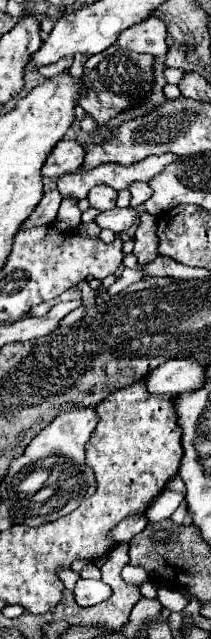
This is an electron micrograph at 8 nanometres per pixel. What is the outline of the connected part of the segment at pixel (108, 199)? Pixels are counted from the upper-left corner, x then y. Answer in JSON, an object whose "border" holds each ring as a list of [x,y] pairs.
{"border":[[[98,184],[98,188],[92,188],[90,190],[90,196],[88,196],[88,202],[92,208],[104,212],[104,210],[110,210],[116,206],[116,198],[118,198],[118,192],[106,184]]]}

